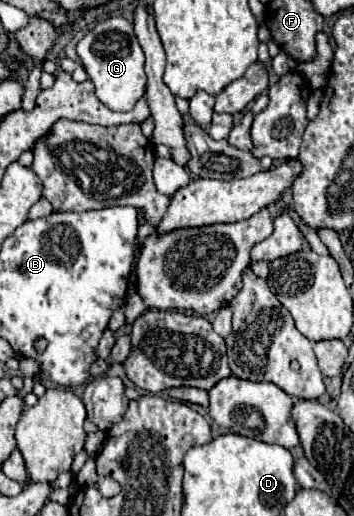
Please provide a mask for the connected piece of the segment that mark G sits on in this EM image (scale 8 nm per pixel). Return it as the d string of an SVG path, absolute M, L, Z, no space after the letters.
M112 16L96 24L78 44L78 56L84 62L88 78L96 86L98 100L110 110L128 112L146 92L146 72L144 72L144 52L136 40L134 26L122 18Z

